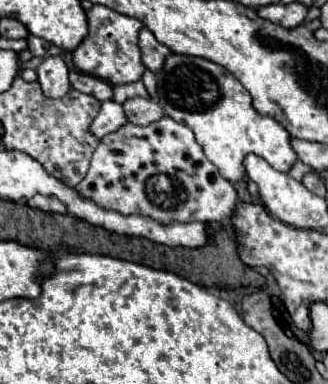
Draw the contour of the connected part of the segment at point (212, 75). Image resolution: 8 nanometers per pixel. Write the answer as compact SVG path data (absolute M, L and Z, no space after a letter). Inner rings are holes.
M168 55L158 79L158 103L168 117L188 125L196 143L204 149L204 155L218 167L220 175L232 183L246 177L244 157L254 153L266 159L274 169L288 173L298 161L292 149L292 135L286 127L270 115L260 115L252 107L252 95L248 89L222 65L216 65L202 57Z

